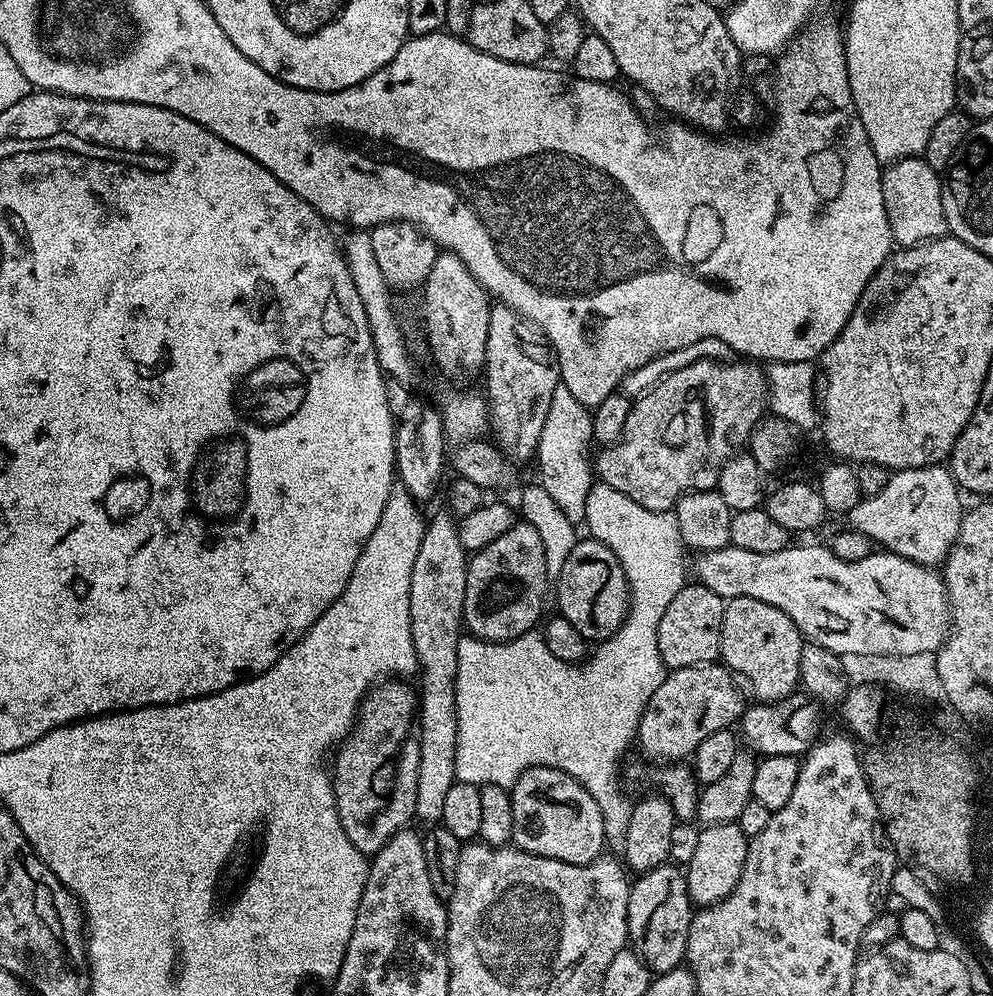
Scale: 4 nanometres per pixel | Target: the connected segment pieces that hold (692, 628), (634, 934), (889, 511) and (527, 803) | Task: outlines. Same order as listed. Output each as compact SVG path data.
M699 582L685 583L684 588L674 594L674 602L666 606L662 622L658 622L658 654L662 654L665 669L711 664L720 660L720 635L725 603L723 596L714 594L714 590Z
M665 862L659 868L637 875L628 890L627 943L653 974L681 967L688 955L688 935L694 905L688 897L687 875L670 865Z
M944 466L931 468L901 468L893 471L888 477L883 490L878 494L861 499L854 510L846 514L847 527L853 532L862 532L872 539L873 545L881 549L898 554L916 564L925 566L940 566L948 558L948 552L960 533L960 508L961 489L952 477L951 471Z
M534 766L527 768L518 778L518 782L510 789L514 806L514 830L511 843L523 852L529 852L542 858L554 858L558 862L571 864L589 864L605 851L604 819L602 810L598 810L598 802L590 798L590 790L579 784L570 774L550 766Z

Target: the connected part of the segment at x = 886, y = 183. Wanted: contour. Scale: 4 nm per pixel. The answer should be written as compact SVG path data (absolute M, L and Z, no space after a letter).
M905 156L903 160L893 160L882 172L882 198L886 206L886 218L890 222L893 241L900 246L911 246L913 244L924 244L927 240L938 240L941 236L949 235L948 223L946 222L946 210L942 210L942 186L940 185L941 173L935 172L932 167L920 156Z

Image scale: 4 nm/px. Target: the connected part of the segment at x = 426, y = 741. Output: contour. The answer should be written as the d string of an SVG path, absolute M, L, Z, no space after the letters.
M443 510L436 517L427 521L422 538L422 546L418 546L418 558L414 558L414 570L410 574L410 634L412 645L416 651L416 662L418 665L418 677L420 676L420 688L418 684L418 739L420 742L420 761L418 762L418 798L416 799L417 821L421 820L424 826L436 826L442 818L442 805L444 805L446 794L450 786L457 783L456 778L456 739L458 738L458 714L456 713L456 675L458 674L458 642L462 635L464 624L464 603L466 602L466 574L468 573L469 553L464 551L462 542L458 538L458 524L451 511Z

